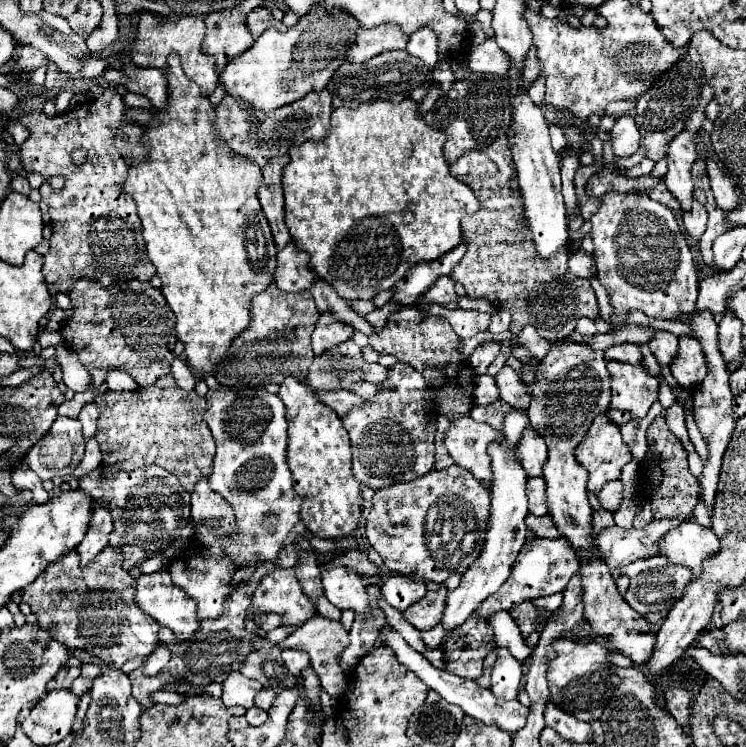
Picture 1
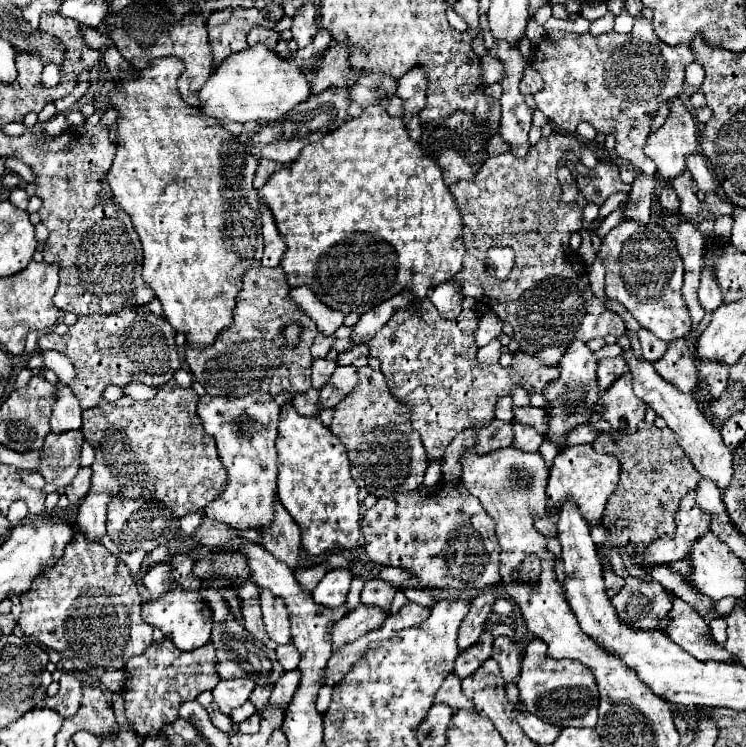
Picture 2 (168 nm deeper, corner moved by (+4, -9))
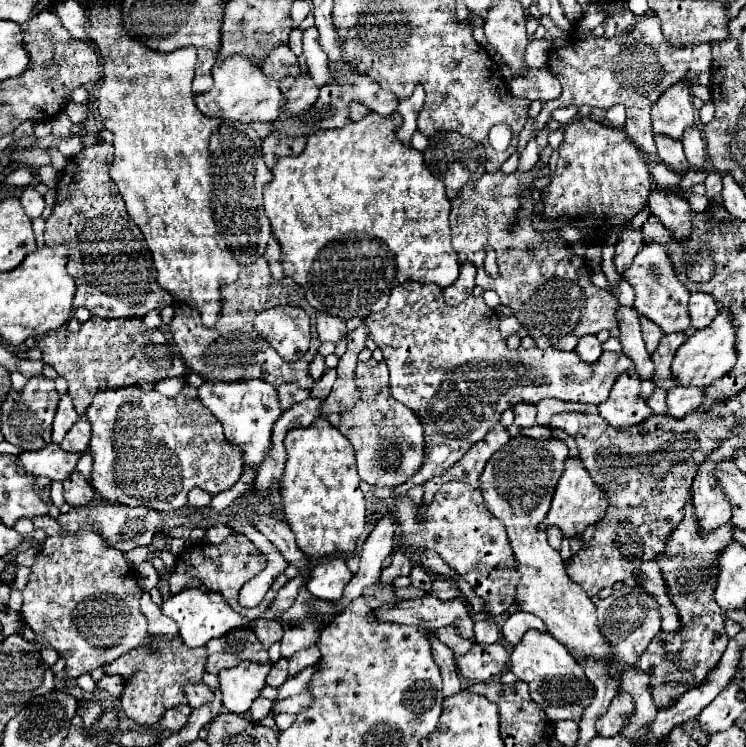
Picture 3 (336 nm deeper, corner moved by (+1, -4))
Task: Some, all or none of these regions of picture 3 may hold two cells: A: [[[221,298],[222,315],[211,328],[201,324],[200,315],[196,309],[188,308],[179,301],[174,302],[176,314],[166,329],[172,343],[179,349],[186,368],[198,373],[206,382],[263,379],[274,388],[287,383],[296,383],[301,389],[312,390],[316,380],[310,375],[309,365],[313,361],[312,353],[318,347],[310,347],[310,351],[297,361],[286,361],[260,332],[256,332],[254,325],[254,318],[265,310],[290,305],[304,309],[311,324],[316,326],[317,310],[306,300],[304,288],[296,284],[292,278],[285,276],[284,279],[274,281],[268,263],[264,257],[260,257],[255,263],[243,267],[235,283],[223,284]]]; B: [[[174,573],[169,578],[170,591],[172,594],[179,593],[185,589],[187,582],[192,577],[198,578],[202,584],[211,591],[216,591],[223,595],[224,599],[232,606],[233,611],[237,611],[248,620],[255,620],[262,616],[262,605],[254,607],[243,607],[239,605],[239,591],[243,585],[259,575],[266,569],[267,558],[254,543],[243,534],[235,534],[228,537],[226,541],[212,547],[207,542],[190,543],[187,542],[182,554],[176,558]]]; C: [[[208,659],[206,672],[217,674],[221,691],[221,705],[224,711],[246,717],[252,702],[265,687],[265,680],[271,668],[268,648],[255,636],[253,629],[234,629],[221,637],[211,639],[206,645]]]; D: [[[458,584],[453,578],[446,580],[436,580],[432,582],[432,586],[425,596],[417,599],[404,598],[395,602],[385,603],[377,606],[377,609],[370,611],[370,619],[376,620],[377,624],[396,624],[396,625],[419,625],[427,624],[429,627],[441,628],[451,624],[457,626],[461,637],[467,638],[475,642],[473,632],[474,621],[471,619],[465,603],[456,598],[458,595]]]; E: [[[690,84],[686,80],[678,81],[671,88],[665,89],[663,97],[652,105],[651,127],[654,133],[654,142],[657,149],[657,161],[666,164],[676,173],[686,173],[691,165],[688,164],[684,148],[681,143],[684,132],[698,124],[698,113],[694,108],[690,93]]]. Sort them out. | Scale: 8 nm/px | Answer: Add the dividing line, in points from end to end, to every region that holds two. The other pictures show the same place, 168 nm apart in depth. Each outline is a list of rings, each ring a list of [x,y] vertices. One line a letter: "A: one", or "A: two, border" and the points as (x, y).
A: one
B: one
C: two, border (270, 665), (260, 664), (254, 660), (242, 659), (234, 666), (223, 668), (217, 674)
D: two, border (425, 596), (434, 596), (442, 600), (455, 598)
E: two, border (654, 136), (664, 135), (670, 139), (680, 141)

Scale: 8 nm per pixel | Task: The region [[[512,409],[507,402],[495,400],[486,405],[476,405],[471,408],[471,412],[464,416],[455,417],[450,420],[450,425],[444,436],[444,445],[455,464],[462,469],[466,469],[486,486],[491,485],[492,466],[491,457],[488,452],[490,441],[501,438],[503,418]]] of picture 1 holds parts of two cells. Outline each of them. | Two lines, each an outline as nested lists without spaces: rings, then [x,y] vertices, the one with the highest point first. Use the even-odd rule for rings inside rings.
[[[499,398],[499,400],[489,402],[489,404],[486,405],[475,404],[468,415],[472,417],[474,421],[486,423],[486,425],[493,427],[496,431],[500,431],[500,429],[502,429],[504,415],[507,414],[510,409],[512,409],[510,405]]]
[[[466,414],[450,420],[443,443],[458,467],[471,472],[489,487],[492,481],[492,461],[488,444],[500,438],[500,431],[486,423],[474,421]]]

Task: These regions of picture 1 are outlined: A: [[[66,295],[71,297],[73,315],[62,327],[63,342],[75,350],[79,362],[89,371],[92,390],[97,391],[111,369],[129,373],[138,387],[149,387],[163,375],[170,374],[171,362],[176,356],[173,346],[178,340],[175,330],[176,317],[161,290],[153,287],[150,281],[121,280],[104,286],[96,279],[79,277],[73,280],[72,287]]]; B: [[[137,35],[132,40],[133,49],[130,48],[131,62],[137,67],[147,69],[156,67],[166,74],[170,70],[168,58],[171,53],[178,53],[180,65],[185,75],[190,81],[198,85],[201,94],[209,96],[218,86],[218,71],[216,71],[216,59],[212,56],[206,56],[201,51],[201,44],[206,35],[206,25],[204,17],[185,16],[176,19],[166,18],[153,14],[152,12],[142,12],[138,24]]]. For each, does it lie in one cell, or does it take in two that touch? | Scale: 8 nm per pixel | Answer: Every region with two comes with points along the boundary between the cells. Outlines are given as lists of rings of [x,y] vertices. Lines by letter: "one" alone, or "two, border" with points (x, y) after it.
A: one
B: one

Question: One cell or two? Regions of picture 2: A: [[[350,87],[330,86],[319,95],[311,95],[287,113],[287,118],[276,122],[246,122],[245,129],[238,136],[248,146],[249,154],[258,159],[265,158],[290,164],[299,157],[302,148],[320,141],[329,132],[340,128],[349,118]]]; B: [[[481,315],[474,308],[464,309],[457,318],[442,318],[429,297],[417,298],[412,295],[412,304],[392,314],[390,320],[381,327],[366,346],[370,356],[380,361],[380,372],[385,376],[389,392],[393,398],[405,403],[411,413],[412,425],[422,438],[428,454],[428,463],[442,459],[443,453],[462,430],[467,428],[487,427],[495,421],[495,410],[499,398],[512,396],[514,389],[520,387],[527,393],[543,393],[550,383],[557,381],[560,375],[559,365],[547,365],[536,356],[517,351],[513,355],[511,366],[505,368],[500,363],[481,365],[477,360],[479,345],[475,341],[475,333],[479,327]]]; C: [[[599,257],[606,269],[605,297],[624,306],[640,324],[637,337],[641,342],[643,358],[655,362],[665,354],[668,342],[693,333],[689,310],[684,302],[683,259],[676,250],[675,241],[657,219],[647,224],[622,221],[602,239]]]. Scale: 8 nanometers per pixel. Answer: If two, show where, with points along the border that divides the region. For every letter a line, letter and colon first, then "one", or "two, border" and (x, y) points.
A: one
B: one
C: two, border (641, 328), (644, 327), (667, 342)

